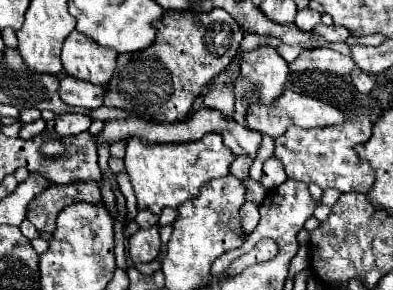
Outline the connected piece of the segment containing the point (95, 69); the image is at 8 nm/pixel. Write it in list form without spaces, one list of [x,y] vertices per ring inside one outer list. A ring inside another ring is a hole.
[[[72,31],[62,47],[64,71],[94,85],[106,85],[110,81],[116,57],[118,53],[114,49],[104,49],[78,31]]]

